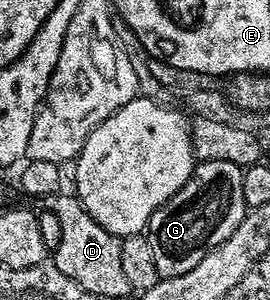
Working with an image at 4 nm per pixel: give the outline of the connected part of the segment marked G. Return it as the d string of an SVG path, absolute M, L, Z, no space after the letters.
M201 161L192 170L192 177L176 192L154 215L150 215L146 236L150 247L154 247L154 263L158 263L161 277L173 277L190 271L190 267L198 267L214 247L221 245L242 223L246 206L242 199L242 175L244 169L230 162Z

